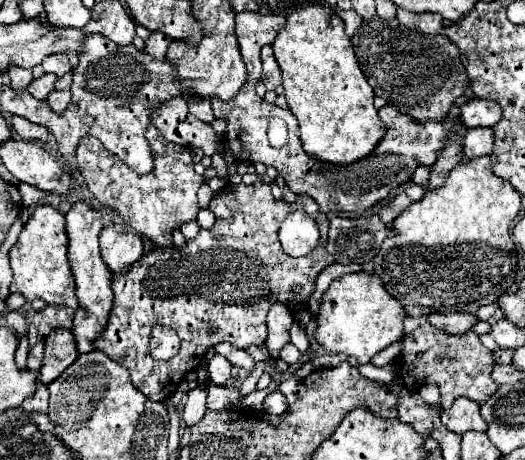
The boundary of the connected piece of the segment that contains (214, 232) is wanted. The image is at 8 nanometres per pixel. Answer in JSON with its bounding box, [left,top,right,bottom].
[95,179,333,401]

